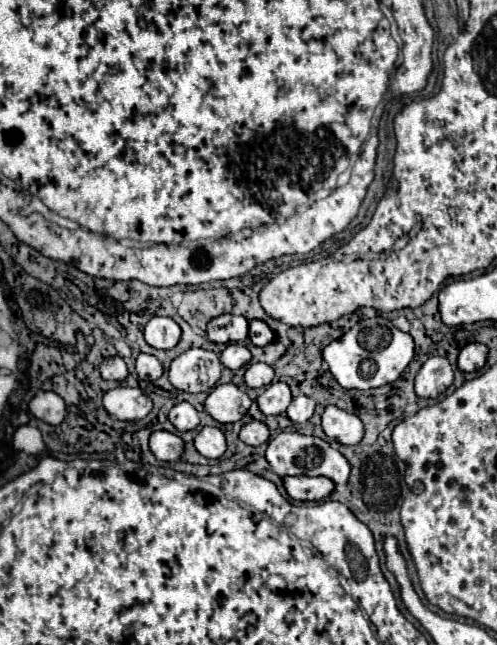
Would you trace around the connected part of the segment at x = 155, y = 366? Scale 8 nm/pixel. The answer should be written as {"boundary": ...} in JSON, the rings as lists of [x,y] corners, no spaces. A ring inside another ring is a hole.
{"boundary":[[[140,353],[136,357],[136,373],[144,381],[156,381],[162,375],[162,365],[154,355]]]}

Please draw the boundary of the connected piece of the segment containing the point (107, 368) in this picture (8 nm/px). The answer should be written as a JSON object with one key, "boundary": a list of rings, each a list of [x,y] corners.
{"boundary":[[[108,357],[100,363],[100,375],[102,379],[114,379],[114,381],[122,381],[126,379],[128,375],[128,369],[126,369],[126,363],[122,357]]]}

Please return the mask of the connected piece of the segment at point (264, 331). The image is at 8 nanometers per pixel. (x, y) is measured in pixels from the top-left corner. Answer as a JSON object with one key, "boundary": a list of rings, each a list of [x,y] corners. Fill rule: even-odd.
{"boundary":[[[250,321],[250,341],[254,345],[268,345],[274,339],[274,331],[264,321]]]}

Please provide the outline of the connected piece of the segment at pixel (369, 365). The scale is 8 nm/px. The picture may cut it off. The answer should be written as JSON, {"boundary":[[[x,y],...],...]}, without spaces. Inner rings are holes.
{"boundary":[[[382,315],[374,319],[358,321],[340,339],[324,347],[324,361],[330,373],[344,389],[374,389],[394,383],[414,357],[414,341],[410,333],[404,333]]]}

